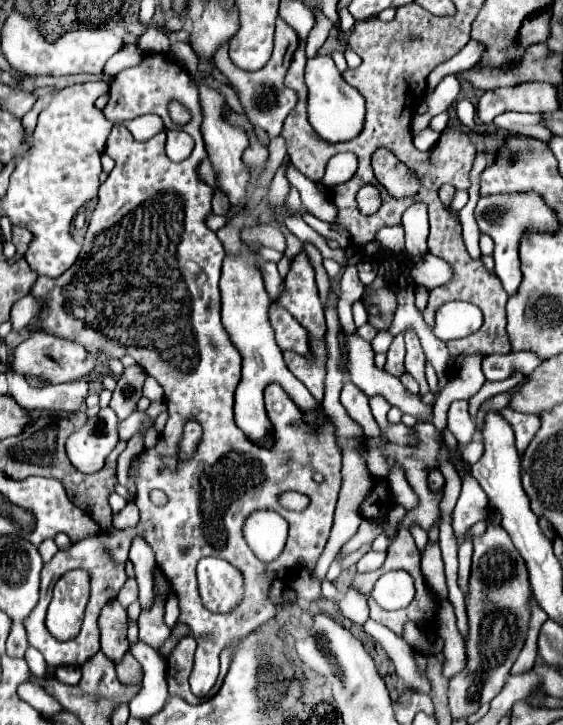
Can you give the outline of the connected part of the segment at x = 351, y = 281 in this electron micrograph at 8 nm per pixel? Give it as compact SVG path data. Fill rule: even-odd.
M349 266L343 273L340 283L340 296L337 302L339 321L343 331L351 335L357 331L354 324L352 305L361 299L365 286L361 283L356 266Z

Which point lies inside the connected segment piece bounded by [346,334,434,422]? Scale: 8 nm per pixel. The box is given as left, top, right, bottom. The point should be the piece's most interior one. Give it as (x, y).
(371, 380)

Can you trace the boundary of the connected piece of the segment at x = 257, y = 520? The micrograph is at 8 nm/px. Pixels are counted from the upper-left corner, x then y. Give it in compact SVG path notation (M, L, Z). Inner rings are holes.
M256 510L246 518L244 540L262 562L276 560L288 538L288 522L274 510Z

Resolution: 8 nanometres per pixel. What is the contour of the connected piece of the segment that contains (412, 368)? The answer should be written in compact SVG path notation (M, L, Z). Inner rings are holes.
M405 332L404 335L406 355L404 360L404 368L408 374L414 376L414 380L420 384L420 394L430 392L428 382L426 382L426 374L424 374L424 366L426 366L426 356L424 350L420 346L420 340L416 336L416 332Z

